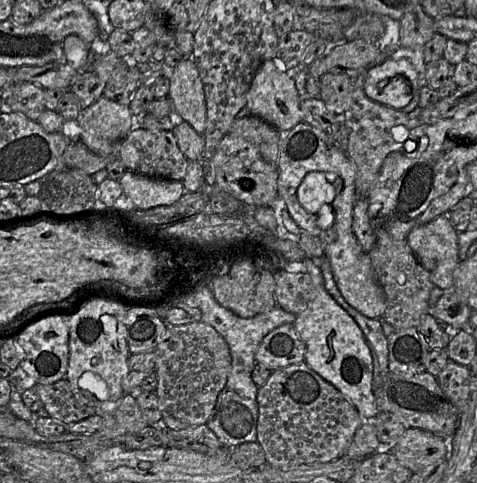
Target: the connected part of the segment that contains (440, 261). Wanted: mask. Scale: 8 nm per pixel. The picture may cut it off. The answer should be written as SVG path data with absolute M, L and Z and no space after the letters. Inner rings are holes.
M448 215L413 228L406 241L419 263L429 272L432 283L453 290L454 273L460 264L458 233Z

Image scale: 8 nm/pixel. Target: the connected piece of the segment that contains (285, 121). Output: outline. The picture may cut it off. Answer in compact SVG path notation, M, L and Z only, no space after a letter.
M276 58L263 62L256 72L248 92L246 106L251 115L261 118L283 134L303 122L300 96L293 74L283 69Z

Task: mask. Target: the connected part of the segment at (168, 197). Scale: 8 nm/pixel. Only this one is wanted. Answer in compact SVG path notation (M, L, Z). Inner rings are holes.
M127 170L119 183L124 195L141 210L171 205L184 194L181 181L150 178Z

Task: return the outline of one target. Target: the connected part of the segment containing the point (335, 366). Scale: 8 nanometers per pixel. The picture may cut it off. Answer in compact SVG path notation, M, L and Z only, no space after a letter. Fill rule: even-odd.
M319 259L284 261L283 269L308 274L314 289L314 298L305 310L296 315L294 321L296 333L306 346L305 362L344 394L364 421L372 421L379 414L379 410L373 389L372 356L363 331L326 290Z

